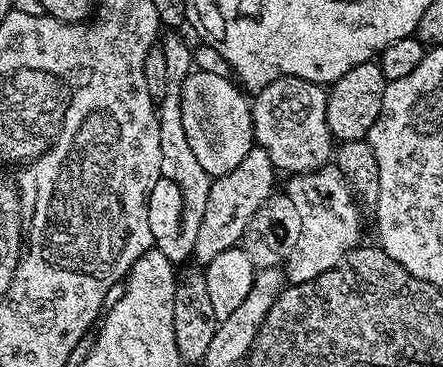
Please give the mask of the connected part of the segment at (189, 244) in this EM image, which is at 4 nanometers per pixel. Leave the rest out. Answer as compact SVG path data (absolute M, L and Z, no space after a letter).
M182 34L166 35L161 37L160 46L164 50L164 63L168 70L168 90L164 90L164 98L157 105L160 122L160 170L162 180L178 191L178 200L182 205L174 212L176 226L180 229L176 240L161 239L157 247L164 258L168 258L176 266L182 266L187 263L186 259L189 261L194 255L196 233L200 231L200 218L204 218L204 206L208 203L212 177L204 170L204 166L200 166L200 162L196 162L196 154L192 154L192 145L184 134L184 114L180 114L182 83L189 78L194 68L194 53L191 45L186 45L185 38L178 36Z

